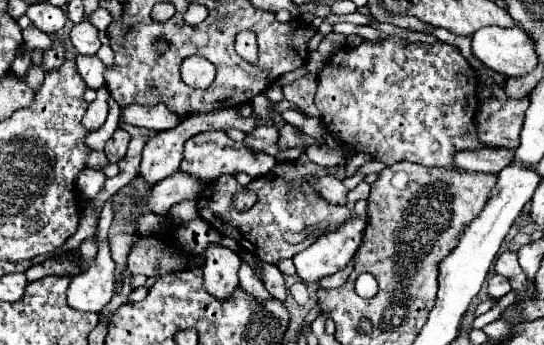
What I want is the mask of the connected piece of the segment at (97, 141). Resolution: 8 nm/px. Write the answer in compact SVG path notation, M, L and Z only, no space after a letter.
M109 97L109 115L107 115L107 121L97 131L91 131L91 135L87 137L89 147L97 149L97 151L103 151L105 143L111 139L111 135L115 133L117 127L119 127L119 105L113 101L113 97Z

